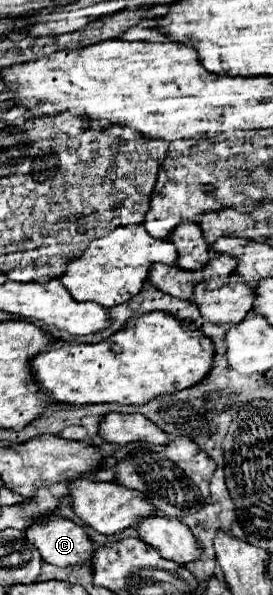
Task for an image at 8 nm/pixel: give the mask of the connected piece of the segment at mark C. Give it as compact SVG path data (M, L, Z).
M61 516L37 520L27 530L27 540L41 552L45 562L61 568L87 564L93 560L95 552L87 532Z

